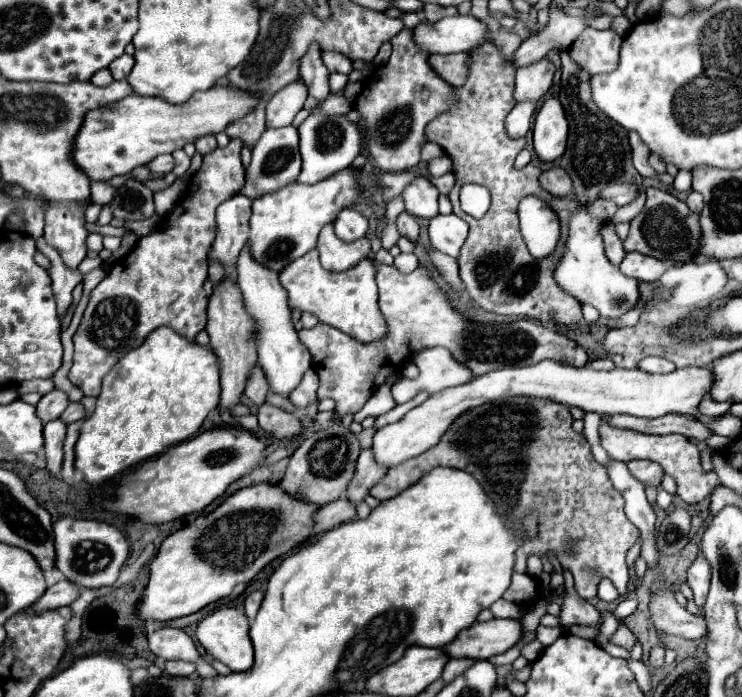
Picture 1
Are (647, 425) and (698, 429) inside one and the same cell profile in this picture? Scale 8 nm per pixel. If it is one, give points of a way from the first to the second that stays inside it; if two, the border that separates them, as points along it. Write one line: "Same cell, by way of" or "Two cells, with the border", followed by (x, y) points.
Same cell, by way of (649, 426)

